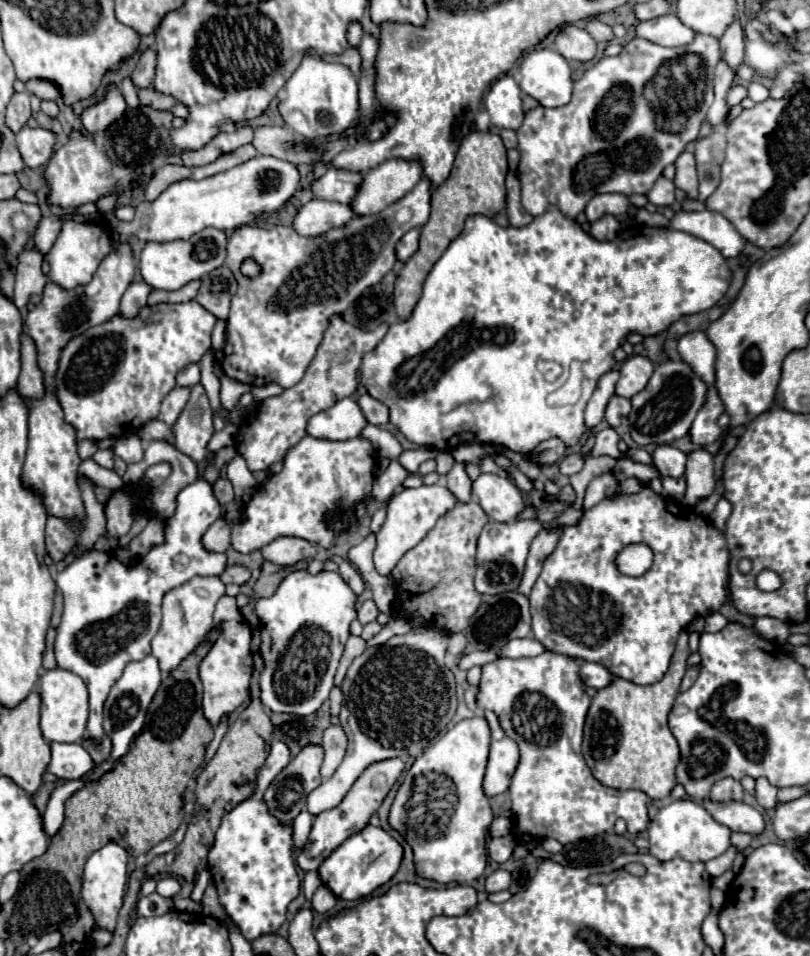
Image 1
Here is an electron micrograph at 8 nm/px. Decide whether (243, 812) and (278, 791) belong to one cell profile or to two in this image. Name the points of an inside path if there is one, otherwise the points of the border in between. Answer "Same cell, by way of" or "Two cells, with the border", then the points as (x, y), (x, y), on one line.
Two cells, with the border (292, 757), (288, 766), (284, 767), (276, 775), (272, 784), (264, 793), (264, 799), (268, 804), (269, 810), (282, 823), (292, 824)

